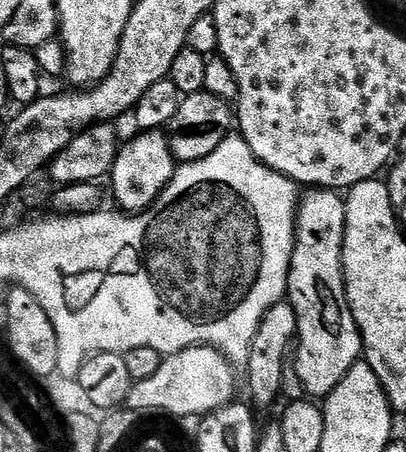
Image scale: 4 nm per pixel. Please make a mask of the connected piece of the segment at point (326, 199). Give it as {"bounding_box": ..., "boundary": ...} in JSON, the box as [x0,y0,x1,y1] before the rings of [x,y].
{"bounding_box":[286,189,364,400],"boundary":[[[321,189],[319,192],[312,192],[309,193],[312,194],[309,196],[308,199],[301,201],[298,206],[298,217],[296,219],[296,246],[293,249],[293,258],[292,258],[292,263],[289,266],[289,276],[288,276],[288,292],[286,295],[286,301],[289,303],[289,305],[292,306],[294,310],[294,316],[297,318],[297,326],[296,326],[296,333],[295,333],[295,346],[294,346],[294,352],[296,348],[296,378],[298,381],[301,382],[302,385],[304,385],[304,390],[308,394],[313,394],[308,395],[311,396],[313,399],[316,400],[323,400],[328,397],[329,394],[331,394],[332,390],[334,389],[337,384],[339,384],[342,379],[346,376],[346,372],[350,372],[350,368],[358,361],[361,361],[362,358],[362,351],[364,348],[364,341],[360,339],[360,330],[356,327],[356,321],[354,320],[354,316],[352,315],[352,310],[349,308],[349,306],[346,305],[345,300],[344,300],[344,261],[342,261],[342,252],[344,251],[344,203],[345,199],[341,197],[339,193],[333,192],[331,190],[326,190],[326,189]]]}

